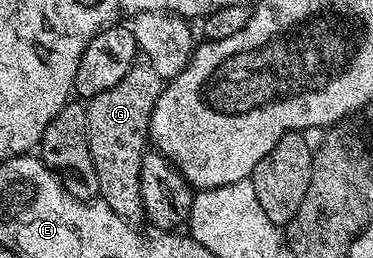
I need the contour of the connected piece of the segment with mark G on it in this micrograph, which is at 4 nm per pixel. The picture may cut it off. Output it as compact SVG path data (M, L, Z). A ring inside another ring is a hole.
M136 59L134 65L121 82L101 94L90 97L87 106L87 141L93 158L93 166L97 170L97 186L99 187L98 199L104 200L121 218L130 224L138 225L144 219L143 203L141 202L141 158L149 148L149 133L151 130L151 115L157 104L157 98L162 94L165 82L157 70L147 59Z

